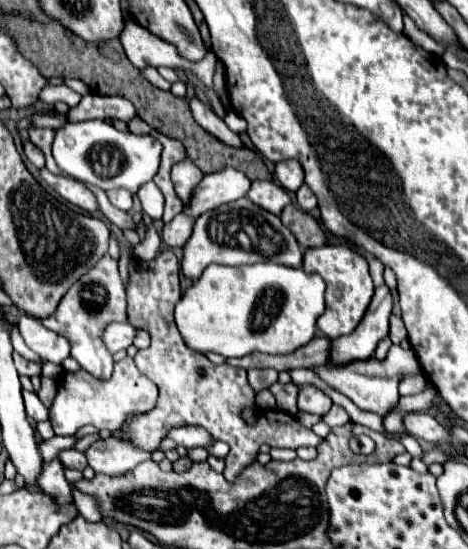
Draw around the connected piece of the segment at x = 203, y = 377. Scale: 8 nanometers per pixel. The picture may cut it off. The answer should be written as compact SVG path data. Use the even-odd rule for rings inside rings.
M170 250L158 254L150 262L142 262L132 256L128 264L128 324L132 324L136 330L146 330L152 340L150 348L136 354L134 364L146 378L150 378L158 386L160 398L154 410L134 416L128 422L128 434L124 426L124 440L128 440L140 450L154 452L158 450L158 442L168 436L168 430L178 426L178 420L180 424L204 426L216 440L224 440L226 444L230 444L230 454L226 456L224 470L224 476L230 482L236 480L236 476L256 460L258 448L262 444L292 450L300 446L318 446L322 438L318 438L312 430L304 428L298 418L280 410L260 412L258 424L254 426L244 424L240 412L246 406L254 406L256 396L246 380L246 370L228 368L226 364L216 366L206 356L196 356L196 352L188 352L188 348L184 348L182 336L174 324L174 306L182 296L178 272L178 260Z

